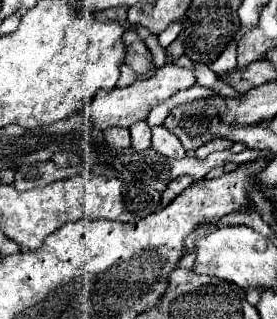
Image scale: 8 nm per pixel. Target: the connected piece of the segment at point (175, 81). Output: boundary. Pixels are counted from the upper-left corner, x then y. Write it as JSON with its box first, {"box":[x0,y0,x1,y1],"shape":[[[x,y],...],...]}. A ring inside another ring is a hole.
{"box":[85,65,197,129],"shape":[[[163,65],[163,67],[157,69],[155,77],[151,77],[147,81],[135,81],[133,85],[123,87],[123,89],[99,91],[95,95],[95,99],[91,99],[91,103],[87,105],[85,113],[91,117],[91,123],[97,129],[107,129],[107,127],[125,127],[125,129],[129,129],[133,123],[145,121],[149,111],[157,105],[157,101],[167,101],[175,93],[185,91],[185,89],[193,87],[195,83],[197,83],[197,79],[191,71],[181,69],[177,65]]]}

